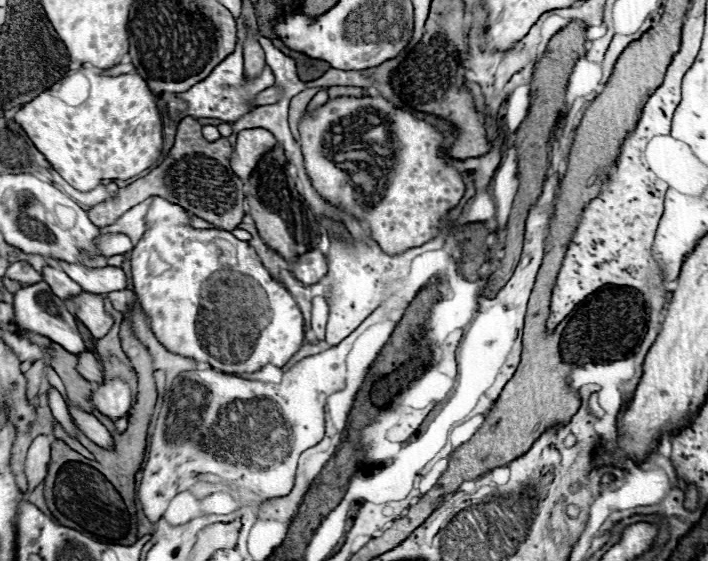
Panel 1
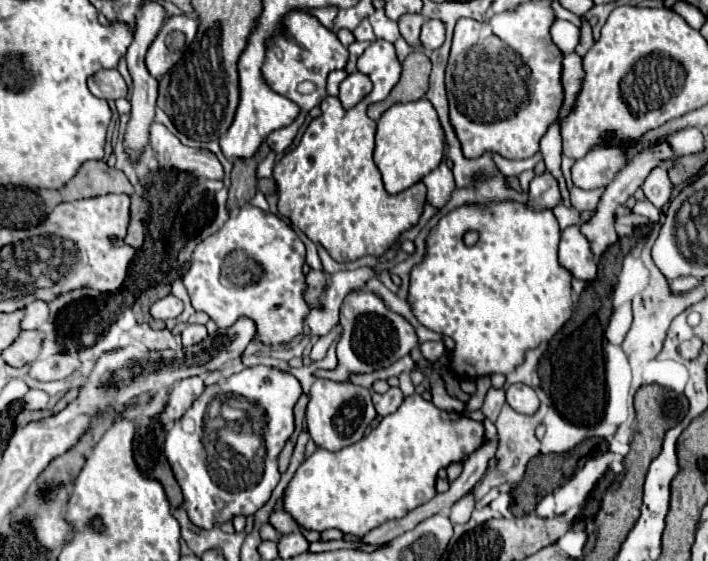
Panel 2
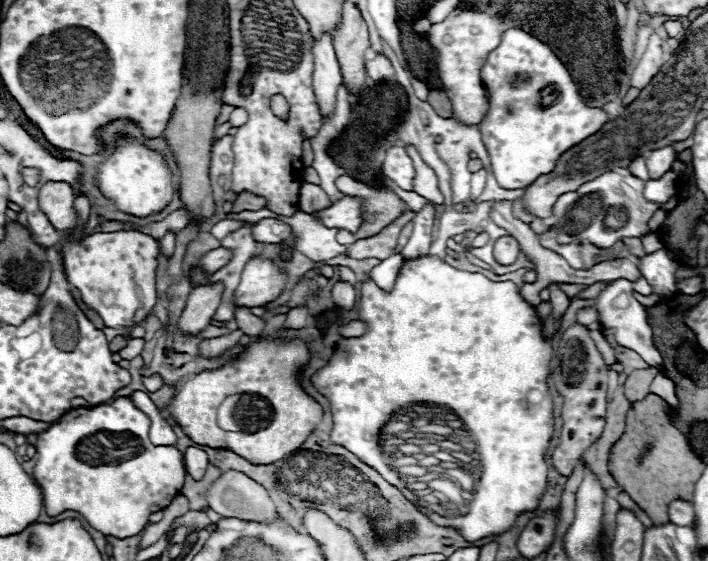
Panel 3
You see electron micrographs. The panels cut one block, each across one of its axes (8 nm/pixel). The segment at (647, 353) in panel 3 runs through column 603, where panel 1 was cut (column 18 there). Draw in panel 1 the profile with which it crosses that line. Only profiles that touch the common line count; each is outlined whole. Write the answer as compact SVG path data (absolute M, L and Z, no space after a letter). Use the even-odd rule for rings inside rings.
M46 282L22 286L14 294L14 322L18 324L18 328L24 328L24 330L40 334L40 336L48 336L52 342L60 344L62 348L66 348L72 354L80 354L86 350L84 340L76 328L76 318L66 310L64 302L52 294L52 290L48 288Z

